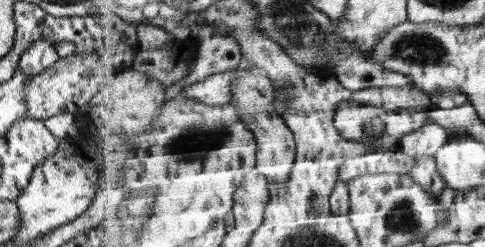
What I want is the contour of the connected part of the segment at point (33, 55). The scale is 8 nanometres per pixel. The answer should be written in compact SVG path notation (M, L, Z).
M43 38L33 42L20 55L17 69L22 71L22 75L32 77L45 69L49 69L59 57L55 52L55 45L46 42Z

